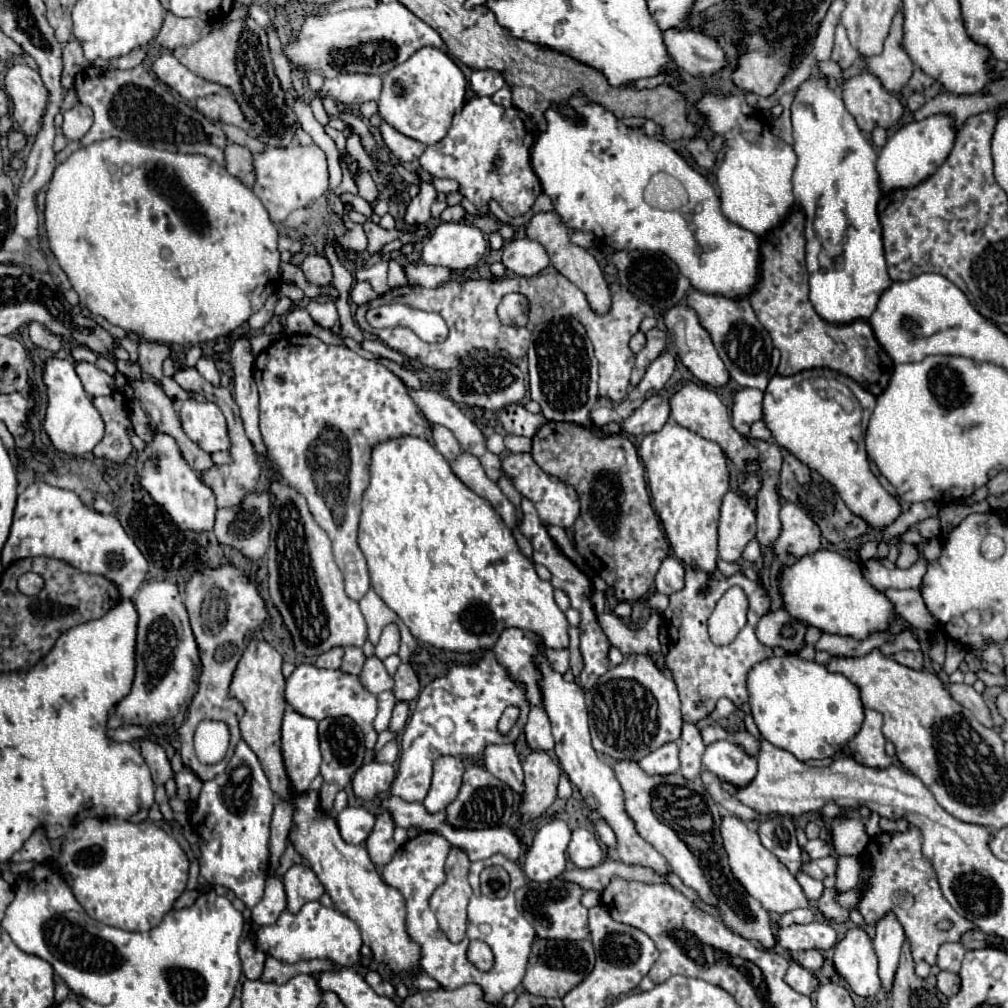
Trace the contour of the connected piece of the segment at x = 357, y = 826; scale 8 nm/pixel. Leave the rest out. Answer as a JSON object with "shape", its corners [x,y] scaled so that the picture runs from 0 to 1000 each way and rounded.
{"shape":[[[346,800],[334,808],[336,825],[346,837],[360,837],[372,819],[372,808],[360,800]]]}

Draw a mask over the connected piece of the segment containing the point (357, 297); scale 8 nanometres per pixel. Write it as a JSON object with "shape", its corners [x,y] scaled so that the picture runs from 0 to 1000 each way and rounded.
{"shape":[[[354,280],[354,282],[350,284],[350,288],[348,288],[348,296],[350,296],[350,300],[352,300],[354,304],[358,304],[358,302],[368,300],[368,298],[372,296],[372,292],[370,292],[370,288],[368,288],[366,284],[362,284],[362,280]]]}

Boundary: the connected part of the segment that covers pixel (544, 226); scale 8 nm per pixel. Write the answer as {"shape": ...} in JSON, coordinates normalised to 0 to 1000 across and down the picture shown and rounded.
{"shape":[[[531,210],[525,218],[525,222],[521,224],[521,232],[523,232],[523,236],[533,238],[535,242],[539,242],[539,246],[543,248],[543,252],[547,256],[547,262],[582,294],[582,298],[584,298],[584,302],[590,310],[600,312],[604,308],[606,290],[602,286],[602,280],[598,276],[598,270],[596,270],[592,258],[580,246],[566,242],[563,224],[559,222],[559,218],[551,210]]]}

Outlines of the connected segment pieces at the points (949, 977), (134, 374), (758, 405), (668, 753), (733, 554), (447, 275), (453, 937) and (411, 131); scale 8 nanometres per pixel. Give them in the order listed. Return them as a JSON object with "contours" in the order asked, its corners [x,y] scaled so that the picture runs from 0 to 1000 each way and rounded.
{"contours":[[[[932,964],[930,968],[930,980],[939,988],[947,988],[951,984],[951,978],[953,978],[953,970],[945,964]]],[[[114,357],[114,361],[116,361],[116,367],[120,369],[120,371],[124,371],[126,375],[140,375],[140,365],[138,365],[138,361],[136,359],[124,359],[124,357]]],[[[737,385],[729,391],[727,401],[727,423],[731,429],[741,433],[747,419],[757,417],[757,389],[749,385]]],[[[662,736],[658,738],[654,744],[648,744],[646,748],[642,748],[634,760],[642,766],[642,768],[668,768],[674,762],[674,740],[672,736]]],[[[731,488],[717,492],[713,514],[713,554],[731,558],[743,536],[749,534],[749,508]]],[[[414,262],[414,264],[404,264],[402,272],[406,276],[406,282],[416,282],[422,286],[432,286],[439,284],[449,278],[449,268],[441,264],[424,264],[424,262]]],[[[447,839],[441,857],[443,873],[428,889],[428,903],[434,909],[436,921],[447,935],[457,935],[461,931],[463,897],[467,891],[467,879],[463,875],[465,857],[463,845]]],[[[422,46],[380,75],[378,95],[374,99],[376,113],[398,133],[420,143],[432,143],[443,133],[451,111],[459,107],[461,85],[461,73],[447,56],[436,48]]]]}

